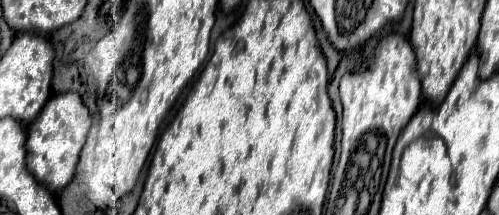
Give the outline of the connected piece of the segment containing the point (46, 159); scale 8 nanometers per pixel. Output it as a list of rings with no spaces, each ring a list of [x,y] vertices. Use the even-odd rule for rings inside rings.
[[[62,92],[52,96],[36,120],[28,126],[28,140],[26,140],[26,166],[36,180],[48,184],[50,190],[62,190],[74,176],[76,162],[80,150],[86,142],[86,134],[92,126],[92,118],[88,108],[82,104],[82,98],[76,92]]]

